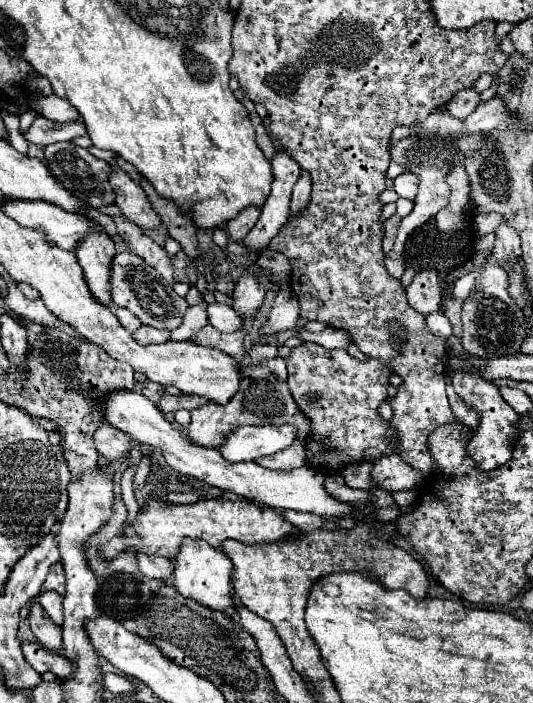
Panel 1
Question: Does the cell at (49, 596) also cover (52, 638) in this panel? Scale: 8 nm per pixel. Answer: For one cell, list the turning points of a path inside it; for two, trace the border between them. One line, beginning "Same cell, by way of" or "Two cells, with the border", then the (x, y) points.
Two cells, with the border (37, 602), (44, 608), (47, 616), (58, 627), (62, 628)

